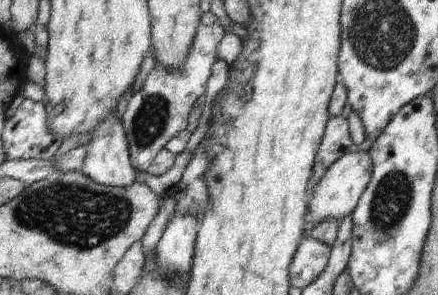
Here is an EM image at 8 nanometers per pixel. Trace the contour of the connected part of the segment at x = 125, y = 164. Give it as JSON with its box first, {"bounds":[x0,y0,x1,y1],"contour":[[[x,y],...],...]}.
{"bounds":[81,110,137,188],"contour":[[[113,110],[90,134],[93,139],[86,144],[86,158],[81,172],[104,186],[126,188],[133,185],[137,170],[131,163],[126,131],[123,124],[116,119],[116,111]]]}

